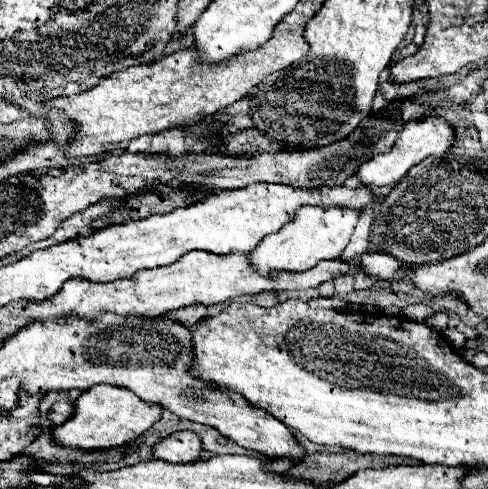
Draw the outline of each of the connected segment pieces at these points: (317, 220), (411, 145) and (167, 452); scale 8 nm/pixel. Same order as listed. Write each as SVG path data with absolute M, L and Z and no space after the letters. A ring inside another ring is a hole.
M301 208L291 224L285 224L279 232L265 236L265 240L251 252L251 266L261 276L271 278L277 272L307 272L323 260L335 260L349 244L357 220L359 214L345 208Z
M431 114L419 122L411 122L403 128L403 132L399 134L399 140L395 142L395 148L391 148L391 152L387 154L377 154L373 156L371 160L367 160L359 170L357 170L357 180L363 184L363 186L395 186L399 184L407 172L423 162L425 158L429 156L443 156L447 154L447 150L451 148L455 140L455 132L453 128L441 120L437 114Z
M181 430L175 432L167 438L163 438L155 448L153 448L153 456L165 462L173 462L173 464L189 464L201 458L203 452L203 444L199 440L199 436L191 430Z

